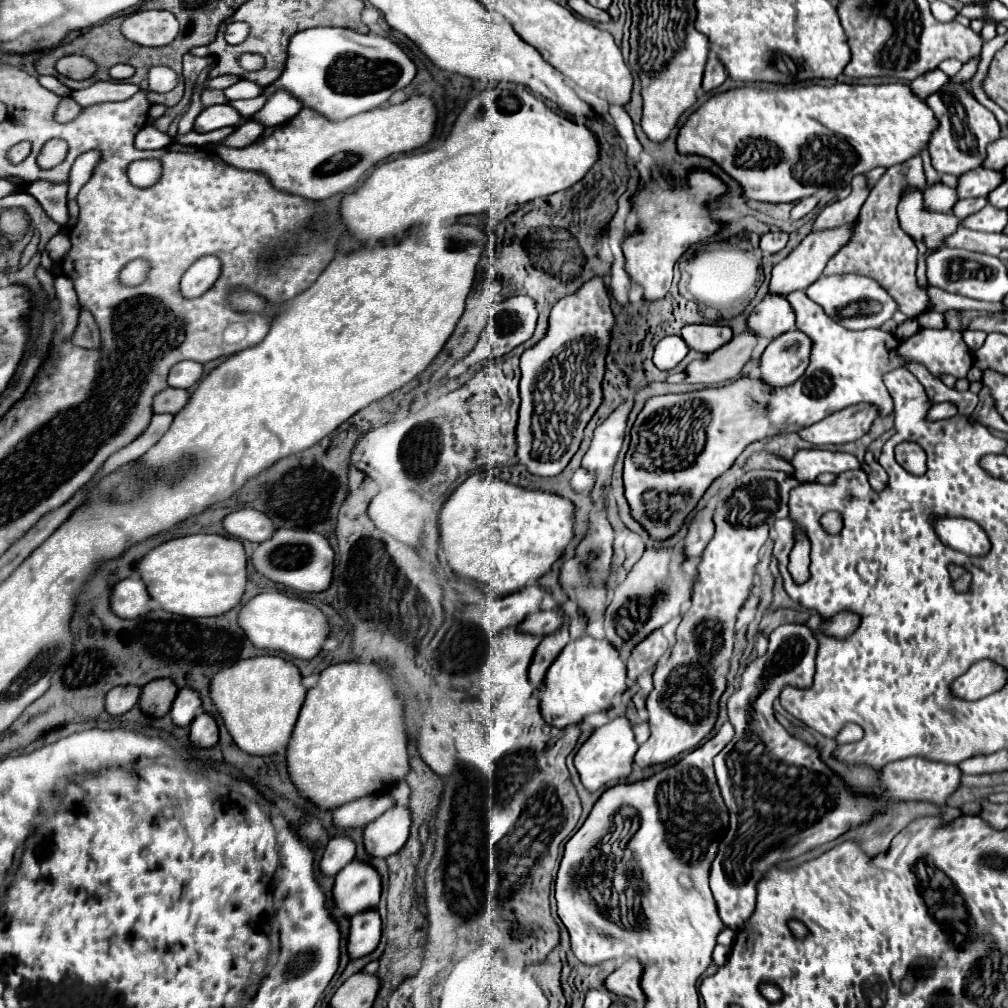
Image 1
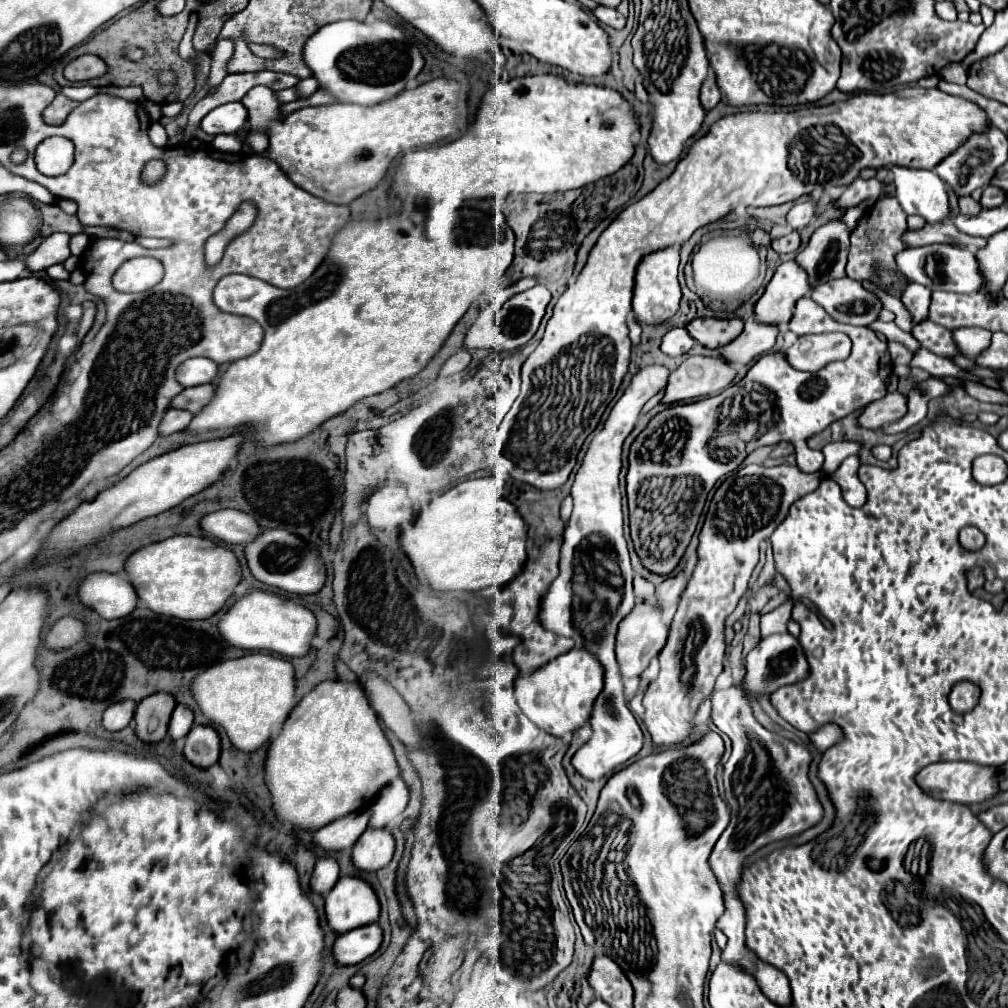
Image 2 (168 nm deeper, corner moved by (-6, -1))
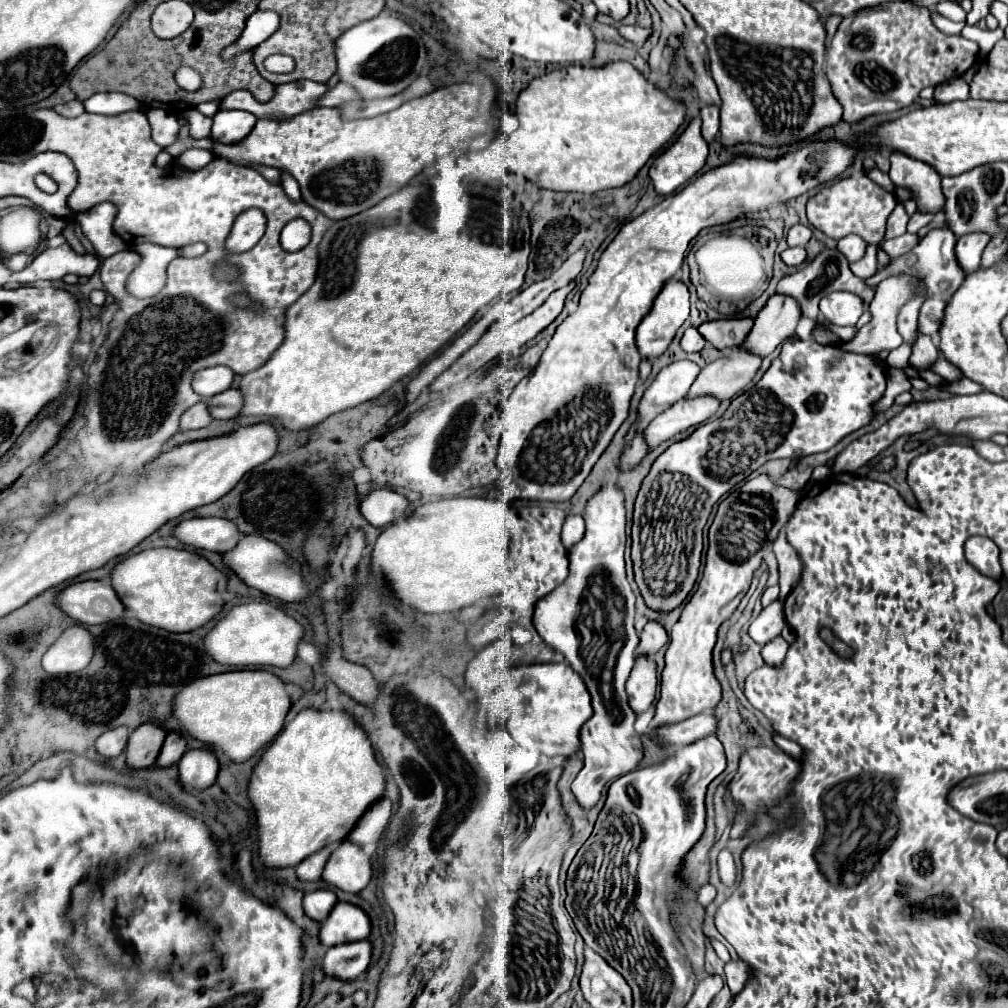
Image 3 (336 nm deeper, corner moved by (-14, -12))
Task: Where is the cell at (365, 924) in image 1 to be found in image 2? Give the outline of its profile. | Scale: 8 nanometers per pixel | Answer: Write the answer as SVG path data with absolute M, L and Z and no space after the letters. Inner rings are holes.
M370 923L338 935L332 945L332 957L336 965L356 965L378 951L382 943L382 929L378 923Z

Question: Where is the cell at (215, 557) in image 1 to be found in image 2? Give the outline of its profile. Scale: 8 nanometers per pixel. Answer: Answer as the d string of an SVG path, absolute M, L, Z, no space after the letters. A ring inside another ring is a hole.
M174 535L164 541L134 551L124 571L138 599L156 615L176 619L208 619L220 611L240 581L240 565L232 551L216 545L206 537Z

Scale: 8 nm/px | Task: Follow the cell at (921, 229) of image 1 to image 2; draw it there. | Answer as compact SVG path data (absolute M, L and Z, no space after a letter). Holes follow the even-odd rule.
M890 167L896 183L896 199L902 209L910 213L922 215L928 223L944 221L950 213L946 183L928 169L912 169L912 167Z

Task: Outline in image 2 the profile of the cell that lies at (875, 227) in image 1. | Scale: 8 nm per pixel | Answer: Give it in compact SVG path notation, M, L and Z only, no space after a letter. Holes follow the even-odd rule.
M880 197L878 203L874 203L866 213L864 217L858 221L856 229L850 233L850 255L848 255L848 265L846 265L846 273L848 277L856 279L856 281L862 281L862 279L868 279L872 283L874 281L874 273L872 273L872 265L878 261L882 263L886 269L892 269L896 271L896 265L894 265L894 253L898 249L904 249L906 245L902 245L902 239L900 235L906 231L906 213L904 209L898 205L898 201L894 197Z

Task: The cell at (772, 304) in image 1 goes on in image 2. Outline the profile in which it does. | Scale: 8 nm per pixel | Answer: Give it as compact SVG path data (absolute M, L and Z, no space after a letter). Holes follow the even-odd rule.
M748 319L744 331L722 349L722 359L736 369L744 367L758 355L768 353L774 347L776 335L778 329L774 325L758 325L758 321Z

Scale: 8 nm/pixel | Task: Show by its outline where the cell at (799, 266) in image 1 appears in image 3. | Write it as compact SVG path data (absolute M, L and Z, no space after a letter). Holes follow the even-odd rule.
M774 294L754 318L754 328L742 346L748 352L768 356L778 344L794 338L800 318L802 310L794 298Z

